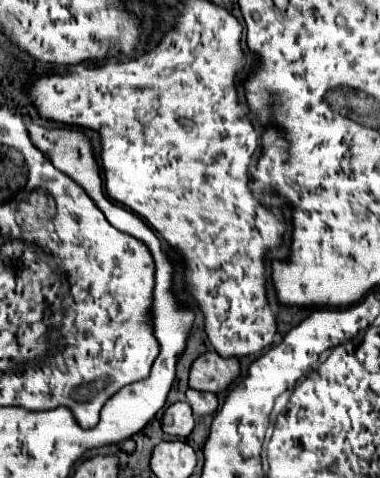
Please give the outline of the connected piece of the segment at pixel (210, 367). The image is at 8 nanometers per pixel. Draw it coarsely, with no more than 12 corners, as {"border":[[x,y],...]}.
{"border":[[207,351],[191,365],[189,387],[225,391],[241,373],[237,357]]}

